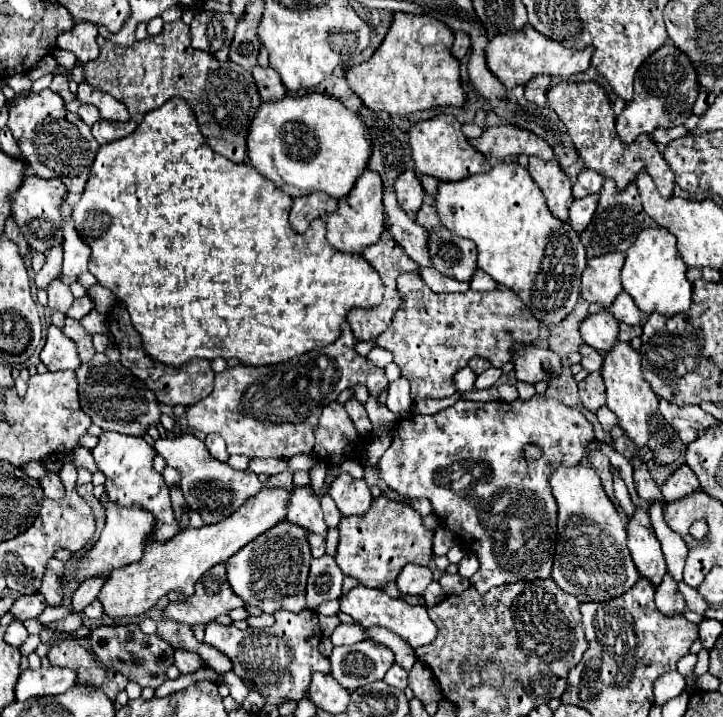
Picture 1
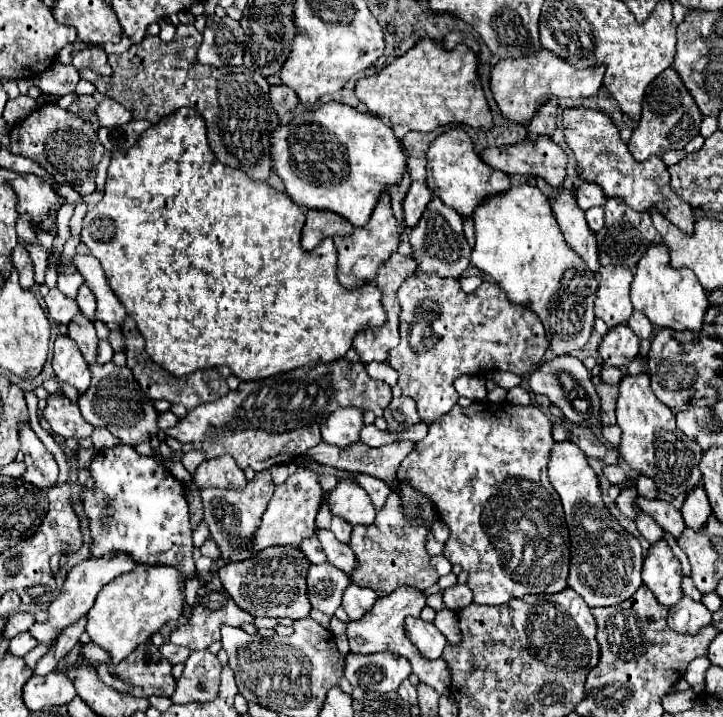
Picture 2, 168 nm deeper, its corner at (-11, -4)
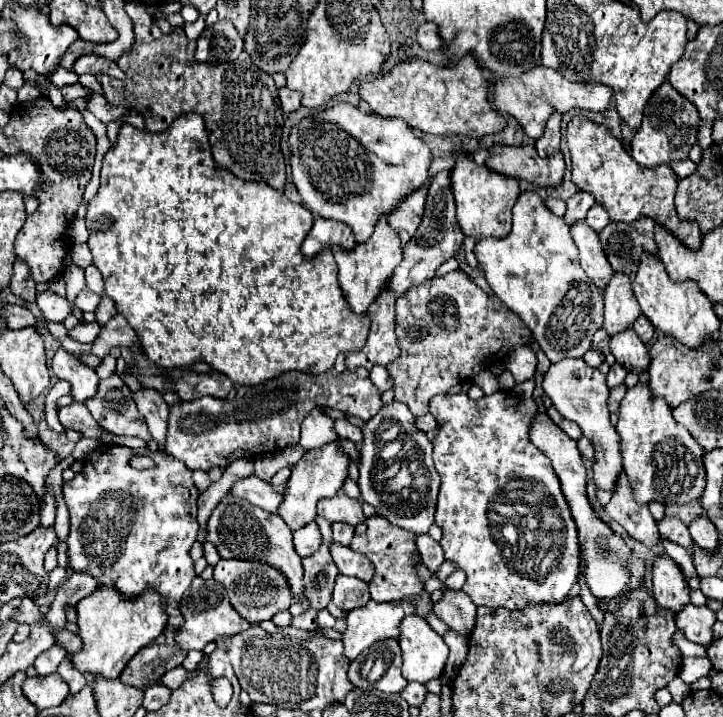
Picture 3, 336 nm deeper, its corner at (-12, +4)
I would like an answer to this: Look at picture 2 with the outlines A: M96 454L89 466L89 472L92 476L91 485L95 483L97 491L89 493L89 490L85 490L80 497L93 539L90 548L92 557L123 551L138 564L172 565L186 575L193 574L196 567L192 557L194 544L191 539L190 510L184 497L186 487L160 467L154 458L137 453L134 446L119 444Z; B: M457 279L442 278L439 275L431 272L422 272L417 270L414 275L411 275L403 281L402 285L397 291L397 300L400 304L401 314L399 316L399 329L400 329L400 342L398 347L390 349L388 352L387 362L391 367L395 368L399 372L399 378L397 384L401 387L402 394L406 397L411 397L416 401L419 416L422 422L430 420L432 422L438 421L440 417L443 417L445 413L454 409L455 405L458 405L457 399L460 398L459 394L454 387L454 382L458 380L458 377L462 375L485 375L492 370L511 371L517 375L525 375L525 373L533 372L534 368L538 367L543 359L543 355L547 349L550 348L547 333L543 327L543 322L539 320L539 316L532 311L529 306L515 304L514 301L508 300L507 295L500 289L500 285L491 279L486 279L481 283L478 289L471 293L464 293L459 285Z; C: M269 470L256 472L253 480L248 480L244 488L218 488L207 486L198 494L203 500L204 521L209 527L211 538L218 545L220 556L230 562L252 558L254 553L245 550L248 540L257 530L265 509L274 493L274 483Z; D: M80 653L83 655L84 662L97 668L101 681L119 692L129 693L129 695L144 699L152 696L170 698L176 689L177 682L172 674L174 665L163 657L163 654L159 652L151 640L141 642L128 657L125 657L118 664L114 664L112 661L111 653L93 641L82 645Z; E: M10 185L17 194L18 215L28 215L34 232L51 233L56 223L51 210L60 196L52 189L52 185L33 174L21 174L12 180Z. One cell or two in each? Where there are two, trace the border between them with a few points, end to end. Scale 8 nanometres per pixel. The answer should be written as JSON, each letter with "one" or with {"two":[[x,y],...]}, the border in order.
{"A":"one","B":"one","C":"one","D":"one","E":"one"}

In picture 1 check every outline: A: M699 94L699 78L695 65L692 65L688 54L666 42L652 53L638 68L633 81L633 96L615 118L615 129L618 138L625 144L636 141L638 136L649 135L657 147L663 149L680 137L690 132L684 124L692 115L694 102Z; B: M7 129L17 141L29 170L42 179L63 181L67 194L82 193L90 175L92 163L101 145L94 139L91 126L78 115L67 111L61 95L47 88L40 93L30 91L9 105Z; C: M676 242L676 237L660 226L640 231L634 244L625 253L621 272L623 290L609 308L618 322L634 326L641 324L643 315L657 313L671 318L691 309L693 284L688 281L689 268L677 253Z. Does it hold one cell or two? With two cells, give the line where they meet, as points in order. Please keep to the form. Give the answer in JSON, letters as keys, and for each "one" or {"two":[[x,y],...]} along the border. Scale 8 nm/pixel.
{"A":{"two":[[683,126],[656,128],[651,133],[651,136]]},"B":"one","C":{"two":[[623,289],[632,302],[642,315]]}}

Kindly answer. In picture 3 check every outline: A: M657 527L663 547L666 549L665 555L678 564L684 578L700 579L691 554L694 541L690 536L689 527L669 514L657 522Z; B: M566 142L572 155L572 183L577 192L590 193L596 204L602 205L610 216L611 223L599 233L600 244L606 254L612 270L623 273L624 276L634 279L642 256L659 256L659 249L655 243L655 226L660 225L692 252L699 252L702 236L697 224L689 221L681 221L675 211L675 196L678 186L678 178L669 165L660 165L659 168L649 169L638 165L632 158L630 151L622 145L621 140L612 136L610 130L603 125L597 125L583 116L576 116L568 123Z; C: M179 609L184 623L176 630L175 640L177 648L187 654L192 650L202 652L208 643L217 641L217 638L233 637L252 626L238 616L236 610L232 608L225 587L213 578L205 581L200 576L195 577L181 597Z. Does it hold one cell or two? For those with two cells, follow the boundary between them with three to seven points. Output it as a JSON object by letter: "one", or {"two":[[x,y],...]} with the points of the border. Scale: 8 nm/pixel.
{"A":{"two":[[661,540],[666,539],[671,543],[677,543],[690,552]]},"B":{"two":[[611,221],[630,223],[643,216],[649,216],[657,223]]},"C":"one"}

